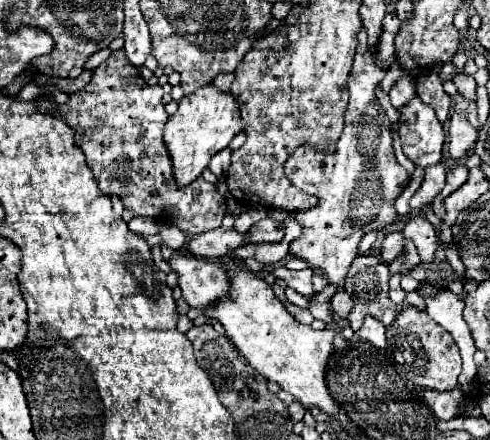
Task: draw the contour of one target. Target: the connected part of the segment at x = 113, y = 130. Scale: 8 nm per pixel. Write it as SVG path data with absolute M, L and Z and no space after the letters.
M119 49L119 51L113 51L111 57L93 71L91 83L85 89L73 93L69 103L59 107L51 97L49 99L39 97L37 105L41 107L41 111L61 117L63 121L67 121L69 127L75 129L77 145L83 149L83 153L87 157L87 165L93 169L99 189L105 195L119 195L125 203L125 209L133 211L135 215L149 215L149 217L159 219L161 223L177 225L181 231L185 231L189 237L193 237L193 235L221 227L221 219L227 213L227 205L225 205L225 197L219 195L217 187L213 183L207 183L201 177L187 187L179 187L175 183L171 167L169 167L171 159L169 159L165 143L163 143L163 127L169 117L163 109L161 97L163 97L161 85L153 85L153 87L147 85L141 77L139 69L133 67L127 61L125 53Z

